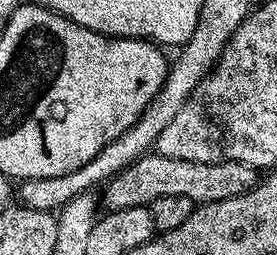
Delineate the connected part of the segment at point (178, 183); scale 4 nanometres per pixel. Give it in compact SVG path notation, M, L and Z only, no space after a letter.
M149 151L132 165L126 166L103 186L102 205L108 211L122 211L135 205L151 206L154 199L166 195L186 195L194 203L205 205L218 199L230 199L250 191L258 180L258 170L253 165L237 161L194 163L190 159L170 159L166 155Z

